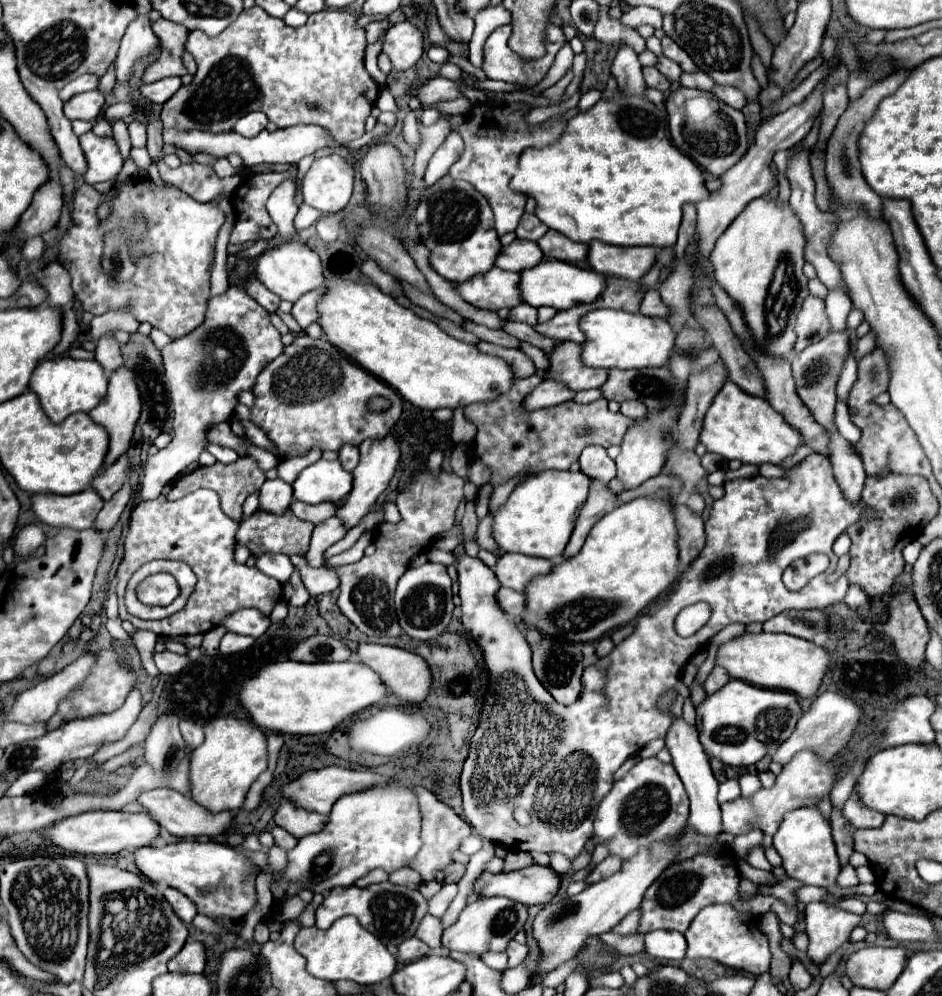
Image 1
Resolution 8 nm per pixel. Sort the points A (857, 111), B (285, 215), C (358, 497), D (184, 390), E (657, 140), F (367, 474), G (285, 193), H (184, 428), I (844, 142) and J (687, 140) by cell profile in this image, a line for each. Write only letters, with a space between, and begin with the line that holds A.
A I
B G
C F
D H
E
J

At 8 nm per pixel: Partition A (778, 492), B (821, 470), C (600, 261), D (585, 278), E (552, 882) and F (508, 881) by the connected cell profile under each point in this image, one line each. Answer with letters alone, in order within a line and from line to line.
A B
C
D
E F

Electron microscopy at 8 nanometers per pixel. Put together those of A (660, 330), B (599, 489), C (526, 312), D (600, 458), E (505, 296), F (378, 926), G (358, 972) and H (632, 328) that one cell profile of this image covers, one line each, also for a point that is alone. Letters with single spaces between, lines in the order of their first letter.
A H
B
C
D
E
F
G

